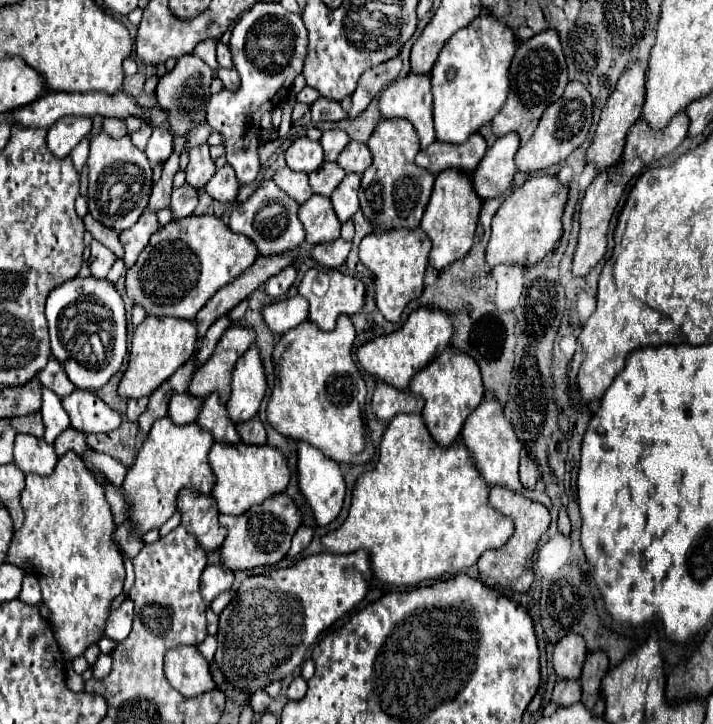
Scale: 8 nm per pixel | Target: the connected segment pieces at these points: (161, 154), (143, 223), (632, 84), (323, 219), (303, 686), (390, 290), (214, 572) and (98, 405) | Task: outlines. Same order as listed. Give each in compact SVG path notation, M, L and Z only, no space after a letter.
M157 125L153 129L153 135L145 147L145 153L151 161L151 165L165 163L169 159L169 155L173 153L173 135L167 125Z
M143 211L143 215L139 217L139 221L121 231L121 243L123 243L123 249L125 249L125 267L133 267L139 253L145 249L145 245L149 243L149 237L151 233L155 233L159 229L159 223L157 223L157 215L155 211Z
M647 59L635 61L629 69L625 69L623 75L619 77L615 91L611 93L611 97L607 99L607 103L601 111L601 121L597 125L593 143L587 149L587 163L595 163L597 171L603 171L603 167L609 167L611 163L615 163L621 157L625 139L627 139L627 131L641 117L641 109L645 103L645 73L647 73Z
M313 195L299 207L299 219L307 233L307 243L319 245L331 239L339 239L341 223L333 211L331 199L323 195Z
M295 677L295 679L291 681L289 689L287 689L287 697L289 697L291 701L297 701L297 699L301 699L301 697L305 695L305 691L307 691L307 681L305 681L303 677Z
M393 229L375 231L363 237L359 247L361 263L371 269L375 281L375 301L377 309L391 323L397 323L405 305L423 293L423 275L427 269L427 257L431 251L431 241L423 231L417 229Z
M207 565L201 575L201 595L209 605L215 595L229 591L233 585L233 571L225 569L223 565Z
M75 389L63 399L63 409L71 419L71 427L83 433L105 433L119 427L121 417L109 409L93 391Z

